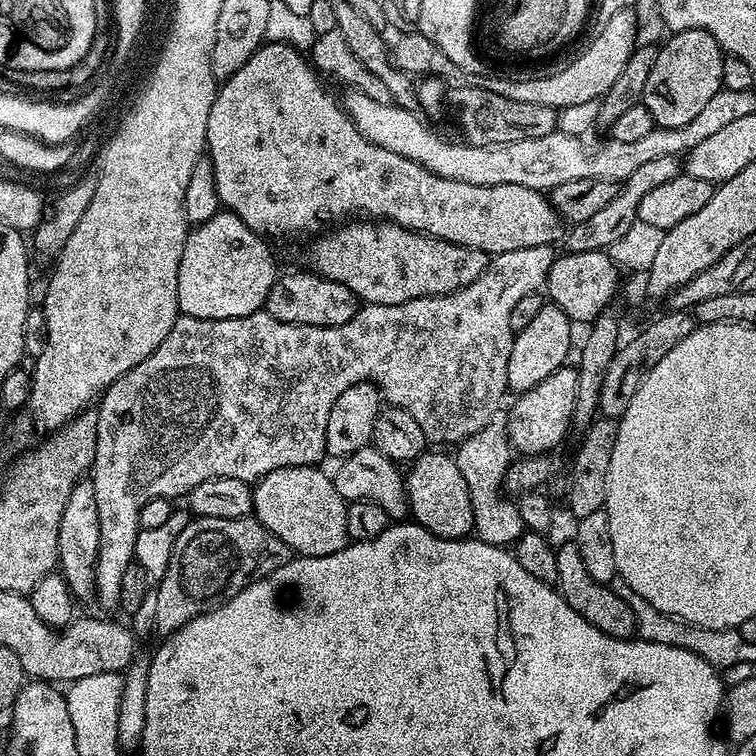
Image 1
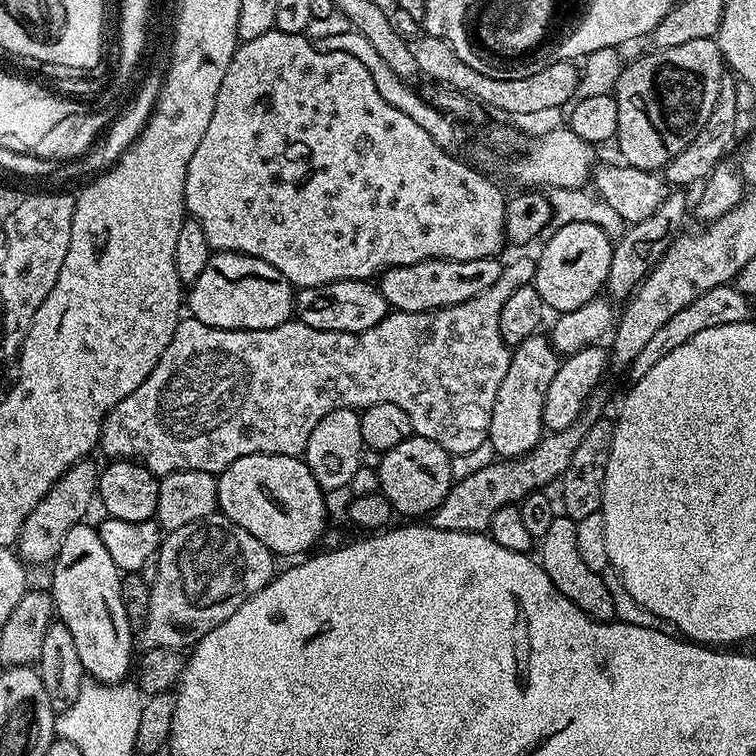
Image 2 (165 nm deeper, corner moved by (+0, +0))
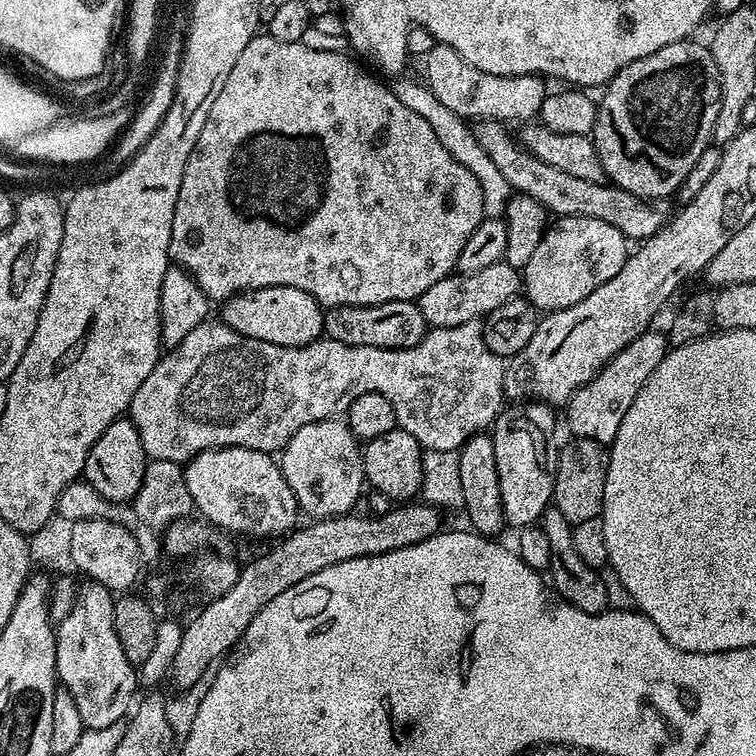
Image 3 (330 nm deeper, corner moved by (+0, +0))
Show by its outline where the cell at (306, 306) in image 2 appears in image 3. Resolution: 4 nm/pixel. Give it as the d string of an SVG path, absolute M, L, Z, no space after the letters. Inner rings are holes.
M391 300L381 304L334 306L324 314L323 335L346 346L378 346L379 348L412 348L429 331L422 318L419 303L411 300Z

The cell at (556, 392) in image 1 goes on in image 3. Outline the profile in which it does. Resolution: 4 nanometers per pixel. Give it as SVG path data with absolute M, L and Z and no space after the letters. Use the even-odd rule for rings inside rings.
M649 330L634 338L630 346L623 348L596 377L571 396L566 411L568 428L573 437L611 445L618 434L618 426L622 426L622 418L626 418L626 410L630 410L634 398L638 398L638 390L646 386L646 378L654 374L658 362L662 362L664 355L670 351L667 335L663 331L656 331Z

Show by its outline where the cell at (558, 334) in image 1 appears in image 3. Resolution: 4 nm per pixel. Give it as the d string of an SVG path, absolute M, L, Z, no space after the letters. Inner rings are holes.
M516 402L508 407L496 417L490 435L494 442L494 462L498 462L504 522L509 529L519 530L535 525L552 504L558 452L555 447L552 449L548 432L555 430L556 416L550 404Z

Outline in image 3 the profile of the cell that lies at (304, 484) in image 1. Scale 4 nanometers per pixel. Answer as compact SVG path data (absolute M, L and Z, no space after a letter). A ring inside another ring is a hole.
M211 448L197 454L183 469L192 507L213 529L225 528L240 536L280 538L297 527L296 499L279 463L269 453L249 448Z

